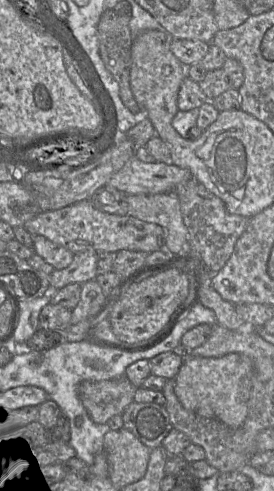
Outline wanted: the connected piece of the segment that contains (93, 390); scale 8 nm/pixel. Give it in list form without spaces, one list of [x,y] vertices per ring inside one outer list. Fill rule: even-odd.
[[[124,376],[111,380],[83,381],[78,397],[91,420],[105,424],[134,402],[136,387]]]

